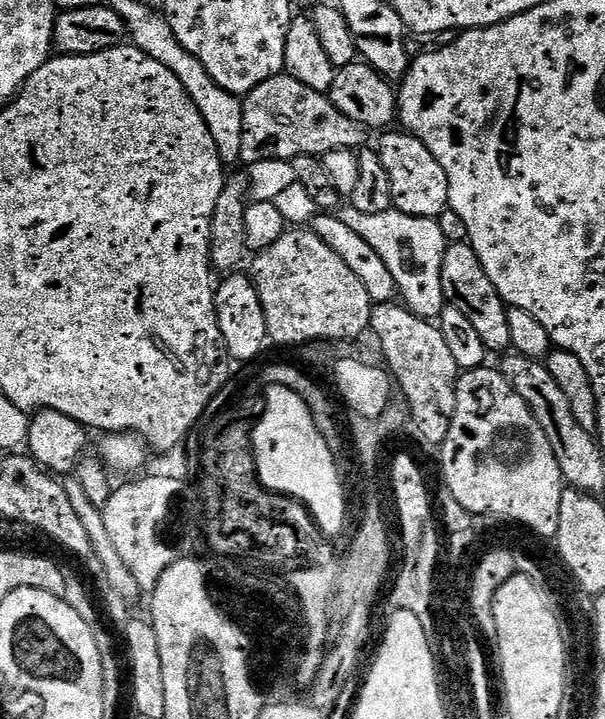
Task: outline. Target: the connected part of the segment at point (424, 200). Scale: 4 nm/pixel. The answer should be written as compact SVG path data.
M403 130L381 133L376 151L390 177L391 196L395 209L406 215L437 219L448 207L449 178L434 154L411 133Z

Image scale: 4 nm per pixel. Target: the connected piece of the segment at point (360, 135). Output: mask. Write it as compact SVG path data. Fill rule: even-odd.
M280 73L256 86L243 97L242 144L239 161L246 166L258 162L287 160L294 157L323 157L330 150L365 147L369 129L361 124L342 122L337 108L326 106L323 92L312 90L288 73Z

